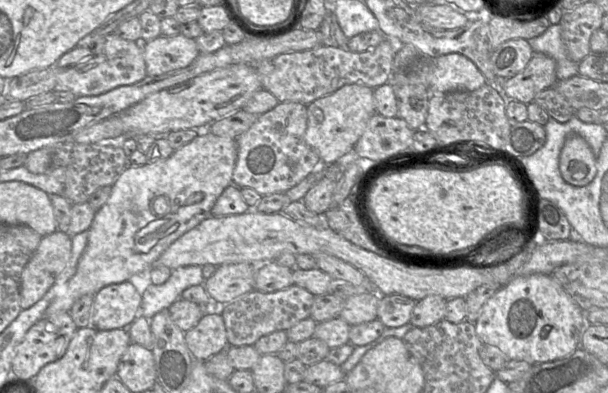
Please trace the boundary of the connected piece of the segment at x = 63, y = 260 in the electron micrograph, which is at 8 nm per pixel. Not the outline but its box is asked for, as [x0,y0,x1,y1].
[20,232,72,309]

